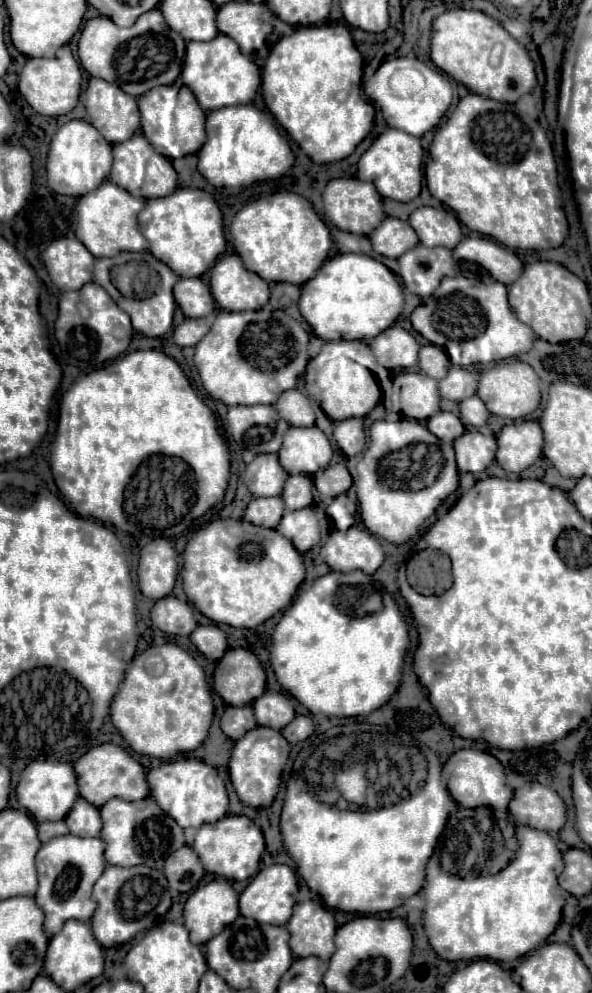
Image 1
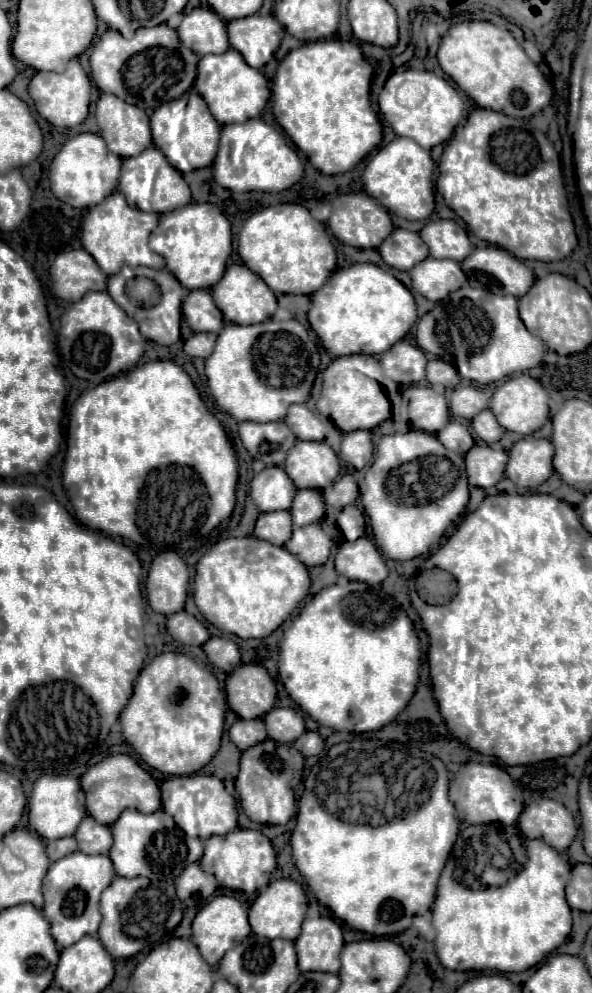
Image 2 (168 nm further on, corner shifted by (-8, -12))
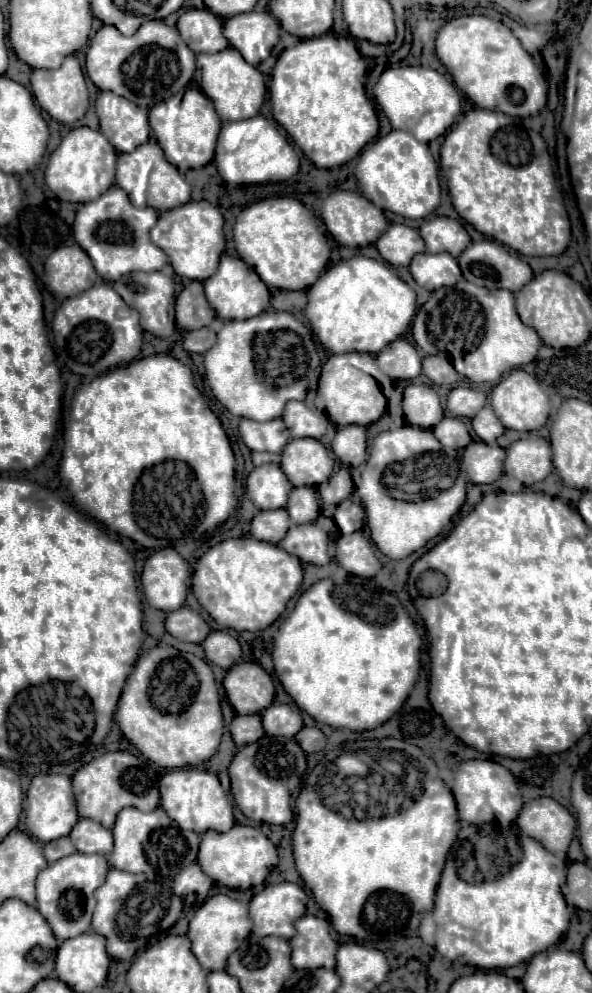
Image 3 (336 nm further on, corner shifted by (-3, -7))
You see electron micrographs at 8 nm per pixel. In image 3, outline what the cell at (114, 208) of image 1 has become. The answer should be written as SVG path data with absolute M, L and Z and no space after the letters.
M112 185L96 201L84 203L78 209L74 221L74 239L88 253L98 275L106 281L120 279L130 271L160 271L168 263L168 259L160 247L152 245L148 235L156 219L156 209L136 209L128 201L128 195L118 185Z

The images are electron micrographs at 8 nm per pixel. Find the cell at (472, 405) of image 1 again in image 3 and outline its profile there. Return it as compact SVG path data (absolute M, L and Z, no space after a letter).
M486 405L482 407L482 411L478 411L478 415L474 415L472 419L472 429L476 431L476 435L486 441L488 445L496 445L496 439L506 431L502 427L502 423L498 421L498 417L494 415L492 407Z

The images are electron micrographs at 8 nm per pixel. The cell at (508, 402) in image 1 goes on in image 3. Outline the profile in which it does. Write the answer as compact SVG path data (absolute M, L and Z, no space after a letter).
M514 369L510 371L490 393L490 405L494 407L494 413L498 415L498 419L502 421L502 425L506 429L514 429L514 431L536 431L540 429L548 415L550 415L550 401L548 395L540 389L538 381L534 375L528 375L522 369Z

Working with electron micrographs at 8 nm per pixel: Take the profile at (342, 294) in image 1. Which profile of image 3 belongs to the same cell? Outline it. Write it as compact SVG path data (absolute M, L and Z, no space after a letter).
M362 255L328 267L308 289L306 317L320 343L332 353L378 353L408 329L414 315L416 293L390 265Z

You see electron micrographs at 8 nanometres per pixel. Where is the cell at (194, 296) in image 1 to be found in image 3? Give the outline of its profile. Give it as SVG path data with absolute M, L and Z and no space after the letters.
M198 281L184 287L176 297L176 323L182 329L192 331L198 327L206 327L214 321L214 317L216 311L208 305Z

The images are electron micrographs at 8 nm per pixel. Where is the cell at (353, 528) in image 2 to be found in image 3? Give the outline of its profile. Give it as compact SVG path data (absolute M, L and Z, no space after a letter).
M346 499L338 505L334 513L334 521L342 534L351 534L364 527L364 511L356 499Z

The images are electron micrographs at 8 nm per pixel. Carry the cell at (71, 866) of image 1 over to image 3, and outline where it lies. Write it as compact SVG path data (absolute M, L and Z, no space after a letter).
M72 853L68 857L62 857L50 863L44 871L40 871L38 881L36 881L36 897L38 897L36 909L48 921L58 941L90 931L90 919L96 905L94 891L106 881L108 869L110 867L106 863L106 857L102 855Z

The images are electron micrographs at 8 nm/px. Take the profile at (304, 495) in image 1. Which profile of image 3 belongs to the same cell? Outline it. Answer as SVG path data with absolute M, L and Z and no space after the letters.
M294 487L286 505L286 511L294 523L312 523L320 515L318 495L314 487Z

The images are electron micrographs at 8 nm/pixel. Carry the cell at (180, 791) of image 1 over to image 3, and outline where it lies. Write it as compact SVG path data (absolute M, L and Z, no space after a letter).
M174 769L162 775L160 779L160 807L174 819L182 829L190 829L196 833L212 831L228 831L234 825L232 805L228 801L226 791L220 787L218 775L210 771L196 769Z

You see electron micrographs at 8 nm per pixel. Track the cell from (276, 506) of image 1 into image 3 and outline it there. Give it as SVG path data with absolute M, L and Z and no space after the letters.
M286 509L258 511L252 519L250 535L258 541L278 543L278 541L284 539L288 529L290 529L290 517L286 515Z

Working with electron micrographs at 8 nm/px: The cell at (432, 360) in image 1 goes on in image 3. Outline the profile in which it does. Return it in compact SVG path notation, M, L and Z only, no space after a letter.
M424 357L422 373L436 385L452 385L458 381L458 373L454 371L452 363L444 357Z

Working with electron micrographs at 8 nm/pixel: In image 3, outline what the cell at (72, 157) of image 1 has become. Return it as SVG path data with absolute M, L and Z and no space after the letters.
M78 127L62 139L56 151L52 151L44 171L44 179L58 199L72 203L88 203L98 199L102 191L114 185L114 165L116 151L114 147L110 147L108 139L100 131L94 131L90 127Z

